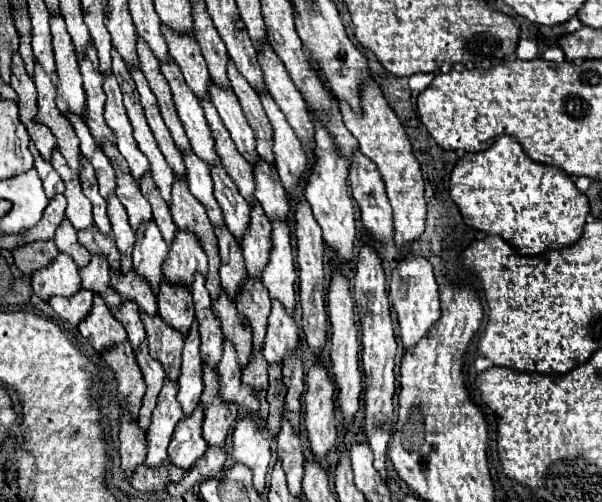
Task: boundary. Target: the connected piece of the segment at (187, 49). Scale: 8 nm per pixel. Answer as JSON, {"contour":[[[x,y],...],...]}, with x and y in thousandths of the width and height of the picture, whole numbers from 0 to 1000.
{"contour":[[[269,52],[269,64],[276,72],[282,112],[299,131],[316,179],[326,187],[329,199],[349,195],[346,175],[349,175],[352,155],[349,155],[346,131],[332,108],[332,92],[326,84],[316,84],[316,76],[296,76],[296,68],[282,68],[282,60],[276,60],[276,52]]]}

